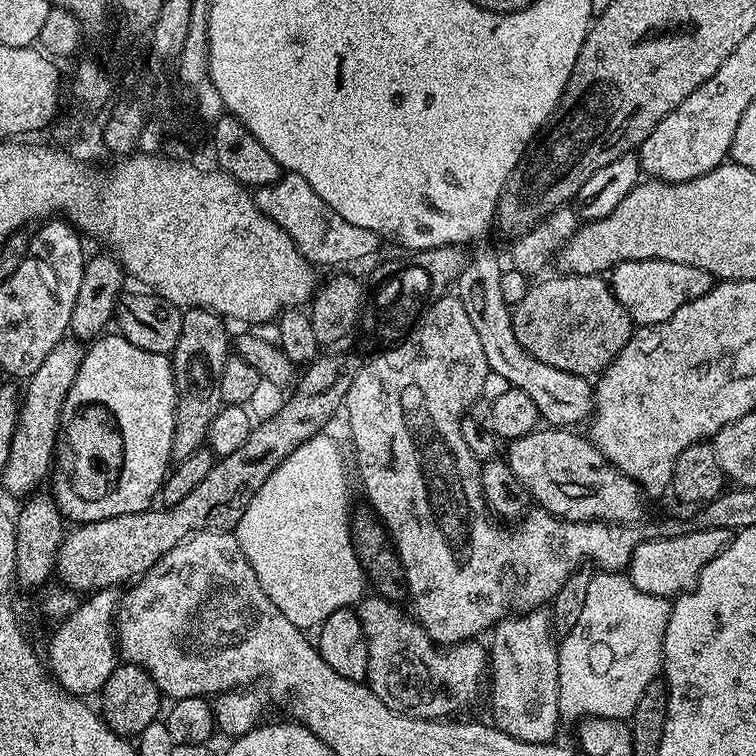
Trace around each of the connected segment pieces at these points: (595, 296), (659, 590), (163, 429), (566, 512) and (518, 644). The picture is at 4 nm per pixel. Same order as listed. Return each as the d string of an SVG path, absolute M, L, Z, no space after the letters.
M556 274L553 280L533 283L526 298L512 308L512 325L518 342L538 362L589 378L612 365L634 331L630 314L603 275Z
M698 530L678 538L646 538L634 550L626 575L643 592L675 598L696 587L700 571L728 545L729 539L726 530Z
M119 334L108 335L101 335L87 345L78 378L74 378L70 394L66 394L60 415L62 443L58 448L58 467L50 491L65 521L73 525L149 511L153 507L152 499L155 501L159 497L164 478L173 463L176 383L171 359L162 354L138 350L138 346Z
M544 426L507 445L507 462L524 485L525 493L539 507L563 520L640 522L644 516L645 493L616 469L587 435L579 436L576 432L579 431L564 426Z
M524 610L509 615L497 623L491 636L491 719L495 727L522 742L553 743L557 739L556 731L560 728L562 717L558 694L560 653L551 615L544 610Z

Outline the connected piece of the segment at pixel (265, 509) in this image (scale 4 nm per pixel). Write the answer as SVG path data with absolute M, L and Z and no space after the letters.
M328 434L312 436L306 442L302 442L302 446L295 448L280 463L278 470L274 470L274 474L270 474L270 478L266 478L266 482L262 482L262 490L258 490L258 494L254 494L254 498L250 498L250 506L246 506L246 514L242 514L238 526L234 529L235 538L242 546L242 554L246 554L262 590L266 590L266 598L270 598L270 602L274 602L274 606L278 606L278 610L282 610L282 614L286 614L286 618L290 618L290 622L294 622L294 626L301 630L319 629L322 621L330 618L330 614L334 614L334 610L359 605L366 595L364 568L360 565L360 559L356 557L356 547L352 545L352 520L350 519L353 515L352 496L348 493L347 472L344 456L340 453L339 446L328 437Z

